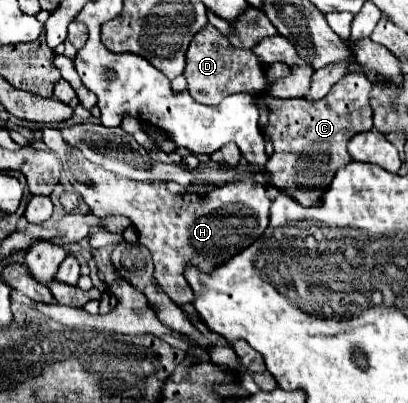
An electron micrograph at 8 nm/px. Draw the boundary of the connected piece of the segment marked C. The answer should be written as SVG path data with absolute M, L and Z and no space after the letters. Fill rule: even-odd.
M352 72L332 86L332 90L318 102L308 102L304 98L278 100L278 108L272 108L272 114L262 114L262 136L274 142L274 154L264 166L266 184L288 192L288 196L292 196L298 204L320 204L324 188L328 188L332 176L338 168L350 162L346 152L348 140L354 134L372 130L370 90L372 84L366 76ZM302 166L320 166L320 174L302 174Z

